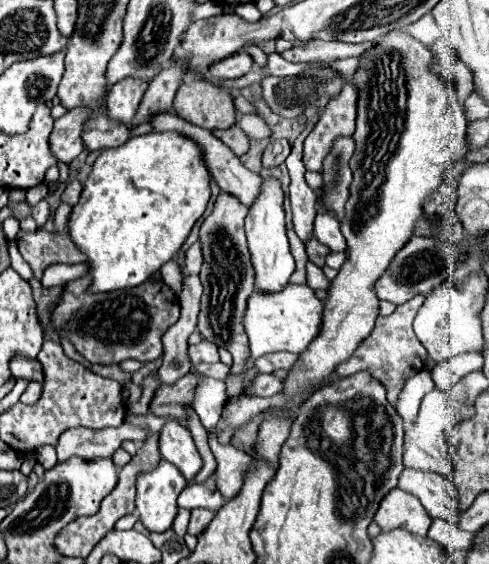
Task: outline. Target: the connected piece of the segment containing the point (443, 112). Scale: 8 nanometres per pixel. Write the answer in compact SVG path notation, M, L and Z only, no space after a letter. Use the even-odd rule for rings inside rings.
M402 30L386 34L376 48L362 54L360 70L352 78L352 82L360 90L356 132L352 136L356 152L350 162L354 180L350 184L346 216L340 222L342 234L348 242L348 258L338 270L338 276L332 280L332 288L328 290L320 336L308 346L304 354L300 354L300 360L286 378L286 388L282 392L288 396L310 396L312 392L306 388L318 386L326 376L330 376L336 364L348 360L348 356L352 356L352 352L358 348L360 340L364 340L372 332L378 318L378 298L372 290L374 282L386 272L396 252L412 238L414 224L422 216L422 202L426 194L434 192L442 184L448 168L470 152L466 142L468 122L464 118L464 106L456 100L448 82L430 72L430 60L432 52L422 42L406 36Z

